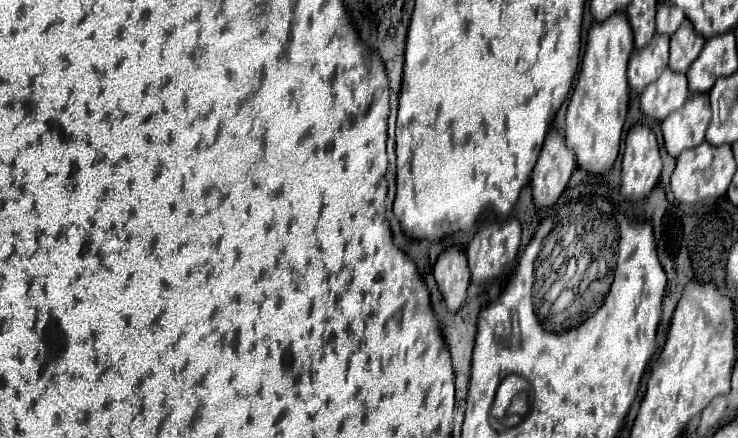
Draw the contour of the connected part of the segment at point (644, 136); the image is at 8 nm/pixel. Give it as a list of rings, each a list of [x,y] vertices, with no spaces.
[[[640,123],[632,125],[626,135],[626,147],[624,147],[624,155],[622,155],[622,185],[620,185],[622,195],[630,201],[644,199],[658,183],[660,171],[662,171],[662,159],[658,155],[656,135],[646,125],[640,125]]]

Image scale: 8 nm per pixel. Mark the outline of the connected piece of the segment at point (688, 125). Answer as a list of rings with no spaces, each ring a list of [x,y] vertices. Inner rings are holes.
[[[690,93],[686,103],[670,113],[662,121],[664,147],[672,157],[678,157],[680,151],[696,147],[704,141],[706,127],[710,123],[710,101],[704,93]]]

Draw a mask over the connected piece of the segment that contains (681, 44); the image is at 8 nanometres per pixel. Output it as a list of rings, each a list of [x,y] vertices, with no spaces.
[[[690,19],[678,27],[674,35],[670,35],[670,61],[668,67],[678,73],[686,73],[690,63],[700,55],[704,47],[704,37],[694,29]]]

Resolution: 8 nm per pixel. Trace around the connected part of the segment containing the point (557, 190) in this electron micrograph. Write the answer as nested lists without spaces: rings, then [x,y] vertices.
[[[552,127],[544,139],[536,167],[532,171],[532,195],[536,207],[554,205],[566,189],[574,169],[576,157],[572,149],[566,147],[564,135]]]

